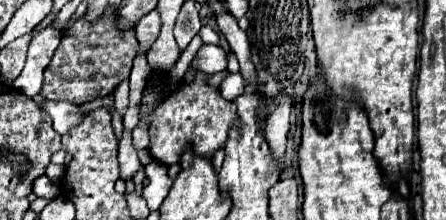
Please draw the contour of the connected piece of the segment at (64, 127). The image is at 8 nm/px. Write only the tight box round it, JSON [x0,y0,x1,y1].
[41,102,87,136]

